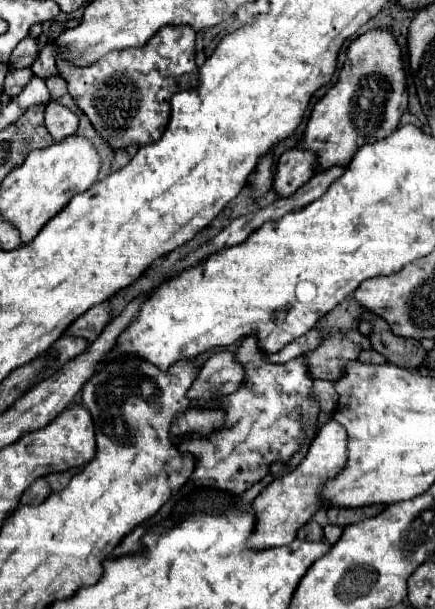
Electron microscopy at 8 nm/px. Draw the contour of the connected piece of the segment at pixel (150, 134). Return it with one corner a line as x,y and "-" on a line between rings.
165,25
141,49
111,51
109,55
97,59
87,67
75,67
69,61
57,57
57,69
61,77
67,81
69,95
75,99
77,107
89,117
99,137
103,137
103,141
113,151
129,149
131,145
143,147
157,141
163,135
171,117
171,97
179,91
195,87
199,81
199,67
195,65
195,31
193,27
185,25
181,27

